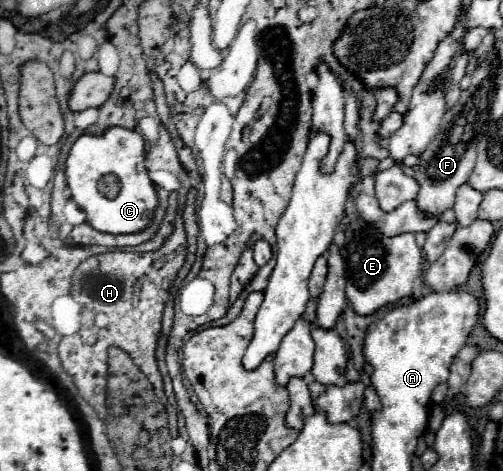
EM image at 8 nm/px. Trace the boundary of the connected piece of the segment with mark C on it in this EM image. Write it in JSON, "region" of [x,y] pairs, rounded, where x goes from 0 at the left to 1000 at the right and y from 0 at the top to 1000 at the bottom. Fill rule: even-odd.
{"region":[[[223,270],[207,287],[163,287],[143,308],[139,329],[131,338],[135,397],[143,406],[143,423],[171,452],[175,473],[191,490],[254,499],[278,495],[298,478],[298,448],[310,448],[314,439],[314,410],[302,380],[294,376],[286,338],[286,295],[270,278],[247,270]],[[211,372],[227,372],[235,380],[239,401],[227,418],[211,418],[203,406],[203,380]]]}

